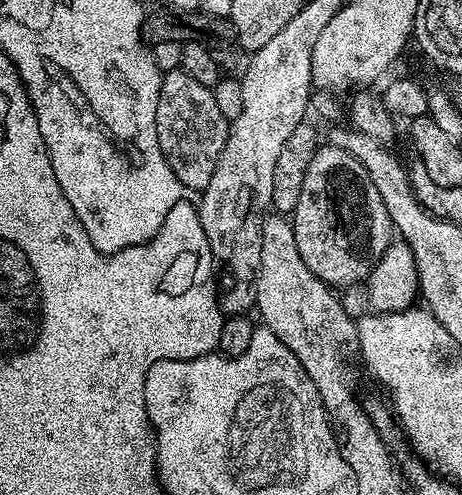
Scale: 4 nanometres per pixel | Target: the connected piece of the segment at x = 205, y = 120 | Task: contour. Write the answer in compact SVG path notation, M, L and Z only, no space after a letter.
M180 69L167 70L162 76L160 85L160 101L156 101L156 141L160 141L160 153L164 153L164 161L172 173L191 192L201 192L203 187L212 181L212 173L216 173L216 161L220 161L220 153L224 153L224 141L228 141L231 120L220 113L216 105L216 97L211 88L200 85L196 77L188 77Z

